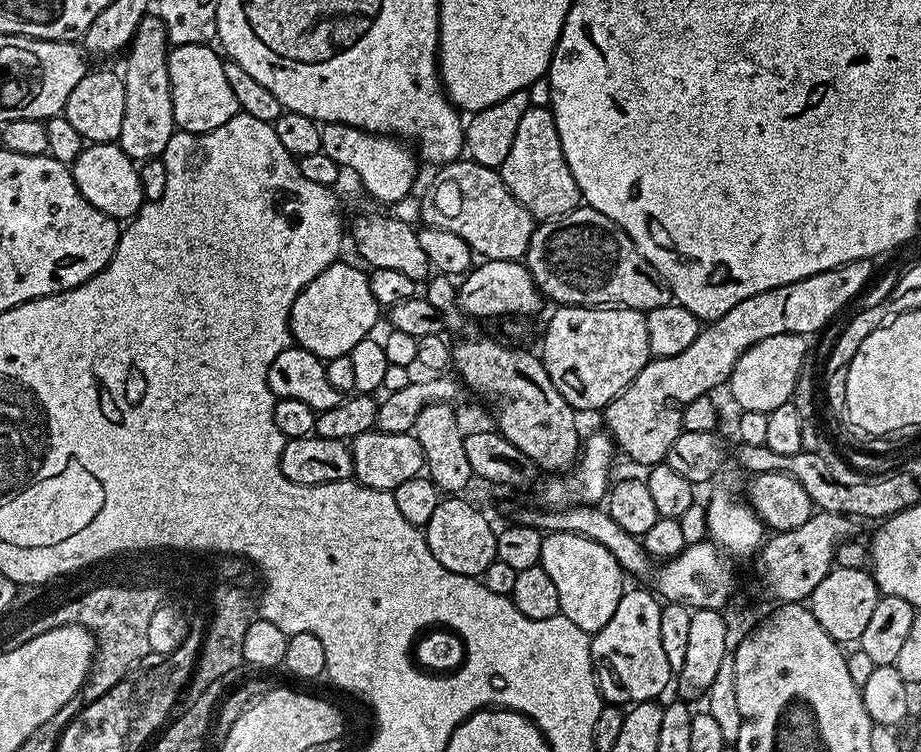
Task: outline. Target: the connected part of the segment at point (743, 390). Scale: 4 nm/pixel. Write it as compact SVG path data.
M774 334L774 338L766 338L750 346L750 350L738 358L732 371L730 389L736 399L737 409L768 413L789 403L798 382L798 374L805 367L804 355L808 352L808 342L803 336Z

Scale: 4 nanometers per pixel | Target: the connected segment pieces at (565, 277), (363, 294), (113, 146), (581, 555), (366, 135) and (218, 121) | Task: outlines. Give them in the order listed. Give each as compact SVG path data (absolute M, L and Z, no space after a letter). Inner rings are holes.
M587 206L575 208L558 218L539 221L530 238L526 263L530 274L540 285L541 293L547 299L549 296L556 306L619 306L647 314L650 310L658 310L658 306L673 303L670 286L662 278L662 274L658 274L658 270L654 270L650 262L646 262L646 258L636 249L631 238L613 220L606 218L606 214Z
M337 262L322 270L322 274L294 298L292 307L293 341L325 362L347 356L358 342L369 339L382 312L382 306L374 298L374 290L370 290L369 273L363 267L344 263Z
M89 143L70 167L82 198L86 198L86 202L90 202L90 206L102 210L108 216L113 216L118 222L131 220L139 212L140 207L146 203L142 194L142 182L137 161L131 160L120 149L119 143Z
M550 532L542 542L539 565L550 574L558 589L560 615L565 616L582 631L595 634L610 622L622 594L626 590L626 573L618 566L614 554L590 538L573 532Z
M325 124L320 129L320 151L325 152L326 154L330 154L330 158L334 158L334 162L338 162L341 166L341 169L347 170L348 168L350 171L353 172L354 175L360 179L360 184L362 187L365 188L366 191L369 192L370 195L373 196L376 200L381 200L382 203L388 204L384 206L395 206L399 200L402 198L406 198L412 191L412 183L416 180L416 160L417 157L414 155L412 157L412 152L408 148L403 148L401 141L399 139L393 138L391 135L388 134L377 134L374 132L364 132L361 128L355 128L354 126L346 126L345 124Z
M206 44L175 45L168 54L168 77L172 113L179 131L197 134L213 132L236 116L238 109L234 90L230 90L230 82L226 82L224 60L215 47Z

